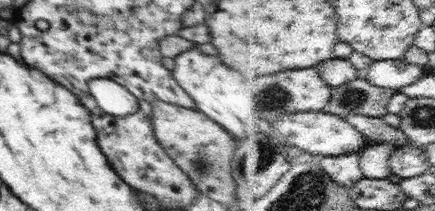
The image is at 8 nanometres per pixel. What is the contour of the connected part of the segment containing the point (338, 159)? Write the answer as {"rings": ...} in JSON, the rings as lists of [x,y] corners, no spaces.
{"rings":[[[351,152],[341,156],[320,158],[324,169],[343,186],[352,188],[366,176],[362,168],[362,153]]]}

